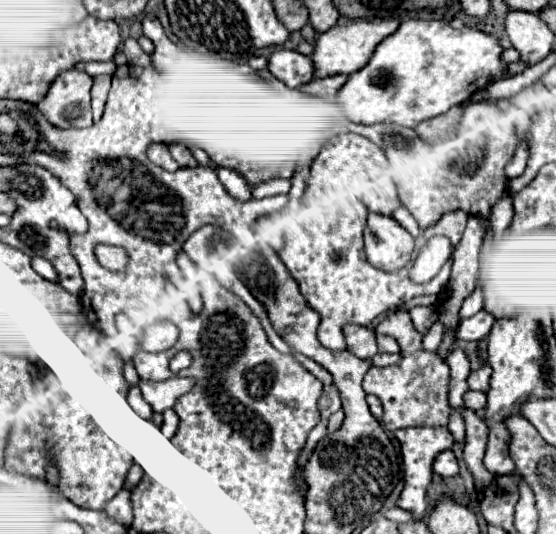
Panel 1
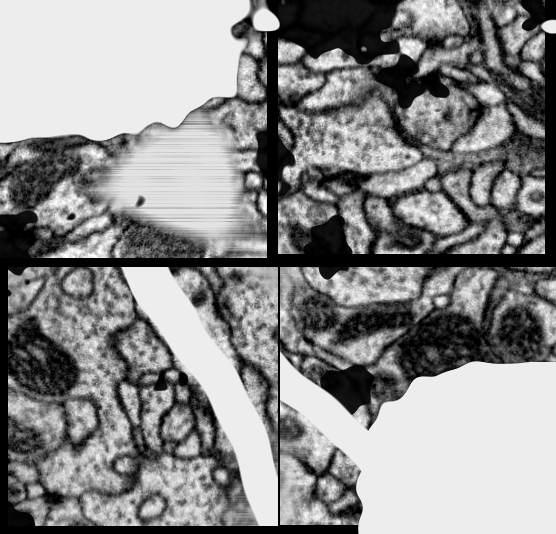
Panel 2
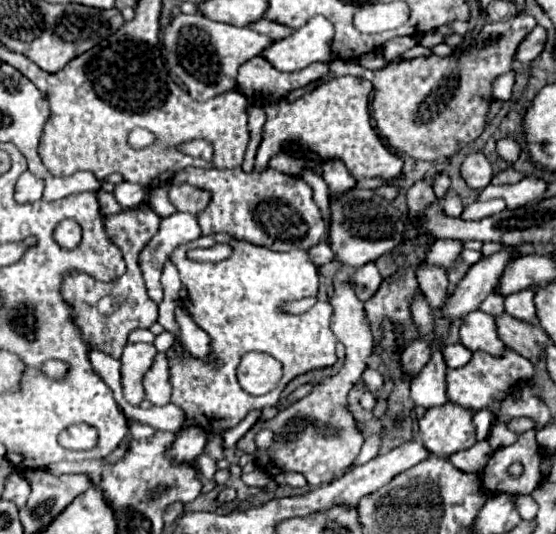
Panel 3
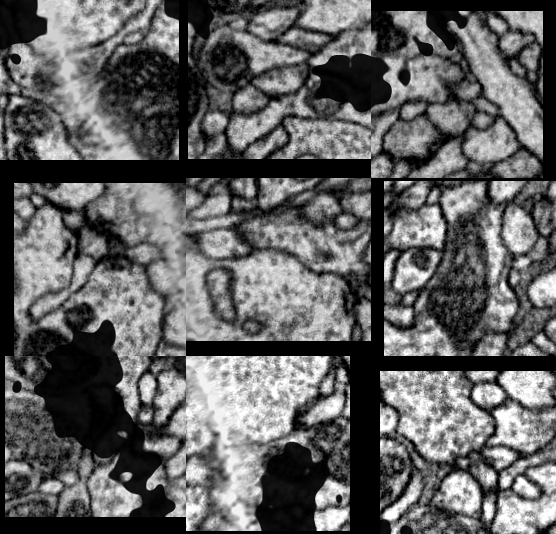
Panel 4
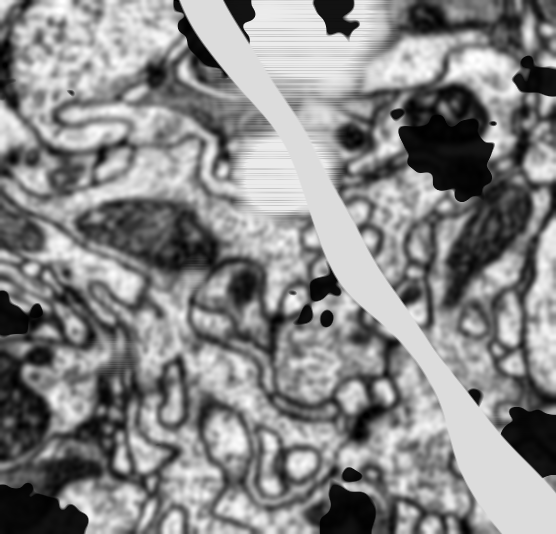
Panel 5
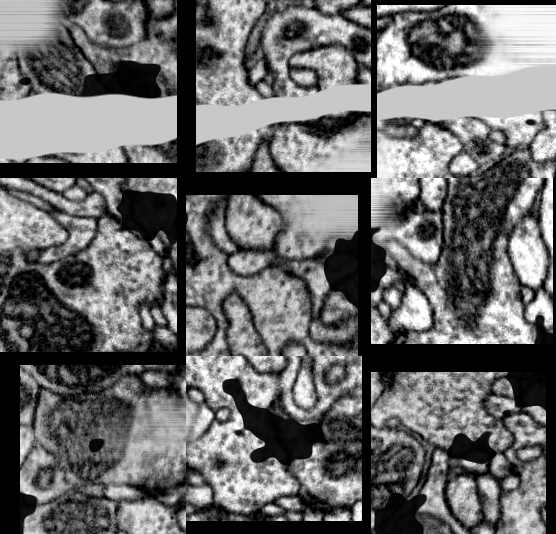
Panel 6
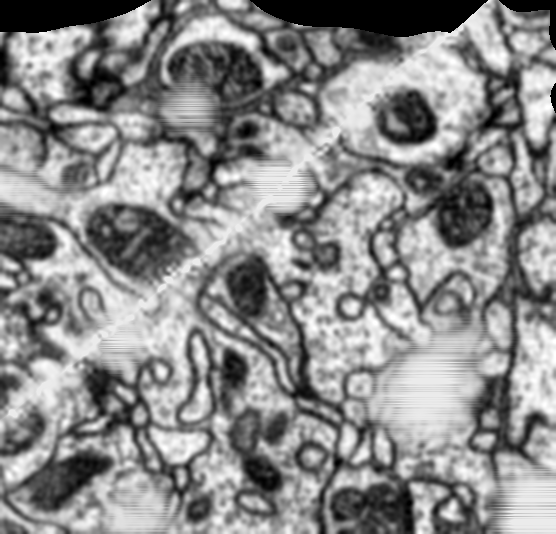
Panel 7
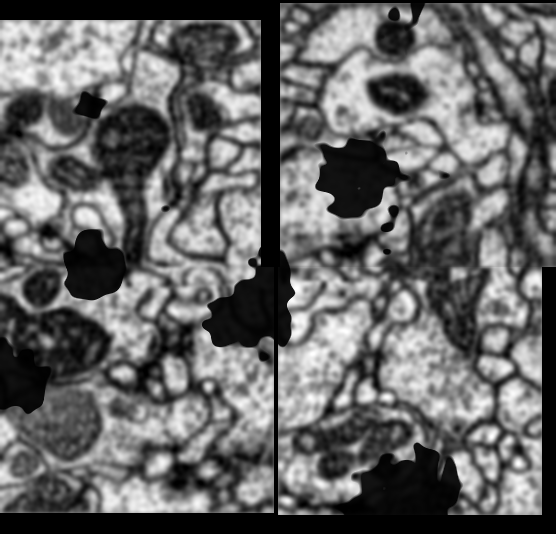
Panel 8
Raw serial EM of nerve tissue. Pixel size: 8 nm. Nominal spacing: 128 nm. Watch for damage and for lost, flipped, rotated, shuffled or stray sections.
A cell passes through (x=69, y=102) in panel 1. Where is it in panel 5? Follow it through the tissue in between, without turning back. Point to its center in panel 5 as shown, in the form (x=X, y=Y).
(x=48, y=175)

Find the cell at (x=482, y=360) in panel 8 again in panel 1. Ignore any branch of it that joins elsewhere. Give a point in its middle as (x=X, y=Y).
(x=475, y=401)

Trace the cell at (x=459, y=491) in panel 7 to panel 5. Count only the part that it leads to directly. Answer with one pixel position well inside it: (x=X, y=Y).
(x=456, y=531)

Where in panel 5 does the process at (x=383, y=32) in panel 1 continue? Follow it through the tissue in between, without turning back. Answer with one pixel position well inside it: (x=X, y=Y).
(x=413, y=61)

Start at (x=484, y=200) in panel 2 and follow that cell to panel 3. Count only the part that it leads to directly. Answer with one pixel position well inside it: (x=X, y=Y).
(x=452, y=204)

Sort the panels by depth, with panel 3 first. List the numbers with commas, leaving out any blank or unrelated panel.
3, 2, 4, 8, 6, 5, 7, 1

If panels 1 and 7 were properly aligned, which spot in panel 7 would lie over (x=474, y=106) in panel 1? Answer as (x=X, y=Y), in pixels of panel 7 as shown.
(x=492, y=139)

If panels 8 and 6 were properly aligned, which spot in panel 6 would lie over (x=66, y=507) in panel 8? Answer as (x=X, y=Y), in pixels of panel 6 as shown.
(x=83, y=529)

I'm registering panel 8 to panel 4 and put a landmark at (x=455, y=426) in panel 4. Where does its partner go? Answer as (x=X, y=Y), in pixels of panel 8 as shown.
(x=456, y=395)

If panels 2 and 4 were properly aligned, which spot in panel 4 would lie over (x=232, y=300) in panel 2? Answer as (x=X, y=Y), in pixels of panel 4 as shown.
(x=200, y=299)

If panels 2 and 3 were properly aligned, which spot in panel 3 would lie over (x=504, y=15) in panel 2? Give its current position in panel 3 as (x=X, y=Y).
(x=506, y=3)

